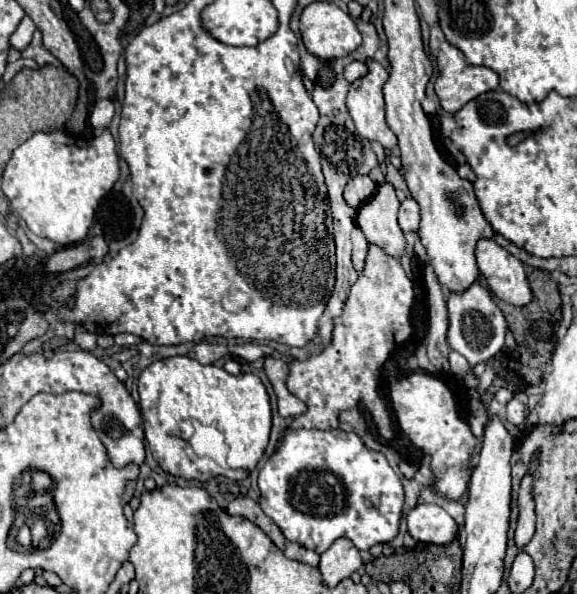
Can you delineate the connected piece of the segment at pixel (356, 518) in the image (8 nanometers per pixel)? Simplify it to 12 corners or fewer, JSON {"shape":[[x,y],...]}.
{"shape":[[285,429],[261,509],[315,553],[399,531],[401,479],[341,429]]}

